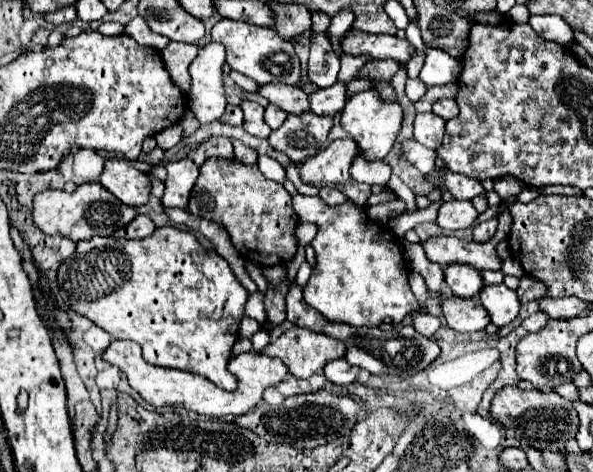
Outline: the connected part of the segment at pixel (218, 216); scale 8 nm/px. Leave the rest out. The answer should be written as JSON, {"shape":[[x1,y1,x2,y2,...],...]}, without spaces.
{"shape":[[210,157,200,167,200,177,190,193,188,213,220,223,240,257,254,259,262,267,288,263,298,249,292,229,298,225,298,215,292,209,290,193,268,181,256,165,242,165,240,161,226,161,220,157]]}

